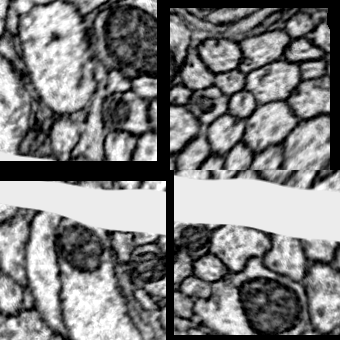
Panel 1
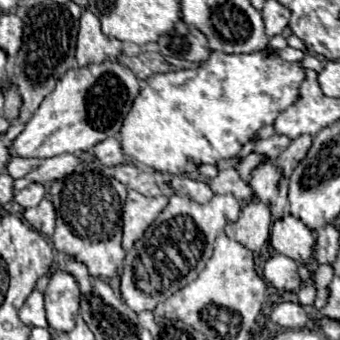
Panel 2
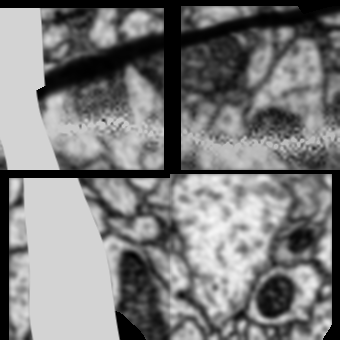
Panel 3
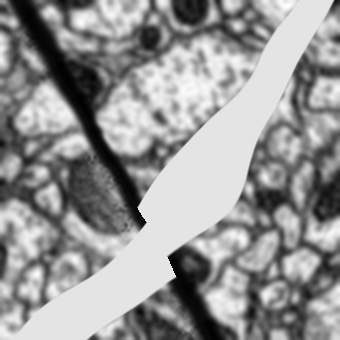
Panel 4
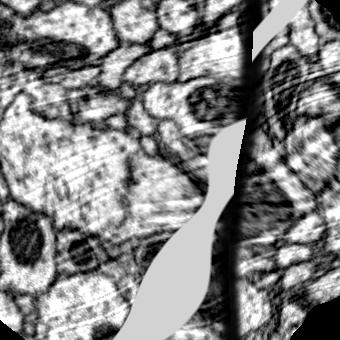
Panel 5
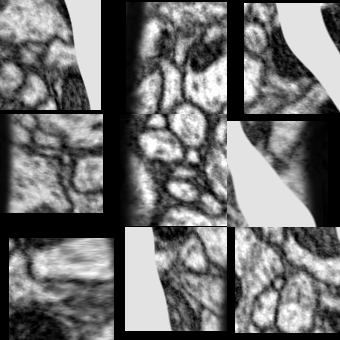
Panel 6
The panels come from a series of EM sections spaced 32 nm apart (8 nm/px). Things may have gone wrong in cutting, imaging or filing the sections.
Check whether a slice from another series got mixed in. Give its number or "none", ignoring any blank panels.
1

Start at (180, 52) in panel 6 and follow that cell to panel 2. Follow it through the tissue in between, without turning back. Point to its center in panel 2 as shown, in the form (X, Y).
(297, 151)

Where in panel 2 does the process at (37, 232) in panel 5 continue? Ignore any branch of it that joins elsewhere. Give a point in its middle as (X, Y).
(226, 16)

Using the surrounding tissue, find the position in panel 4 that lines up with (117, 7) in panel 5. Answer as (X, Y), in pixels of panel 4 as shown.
(319, 265)

